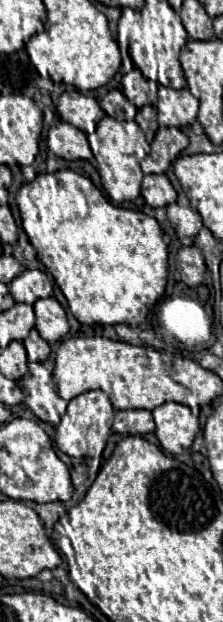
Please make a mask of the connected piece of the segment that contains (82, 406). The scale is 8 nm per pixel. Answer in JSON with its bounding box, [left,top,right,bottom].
[55,390,113,458]

